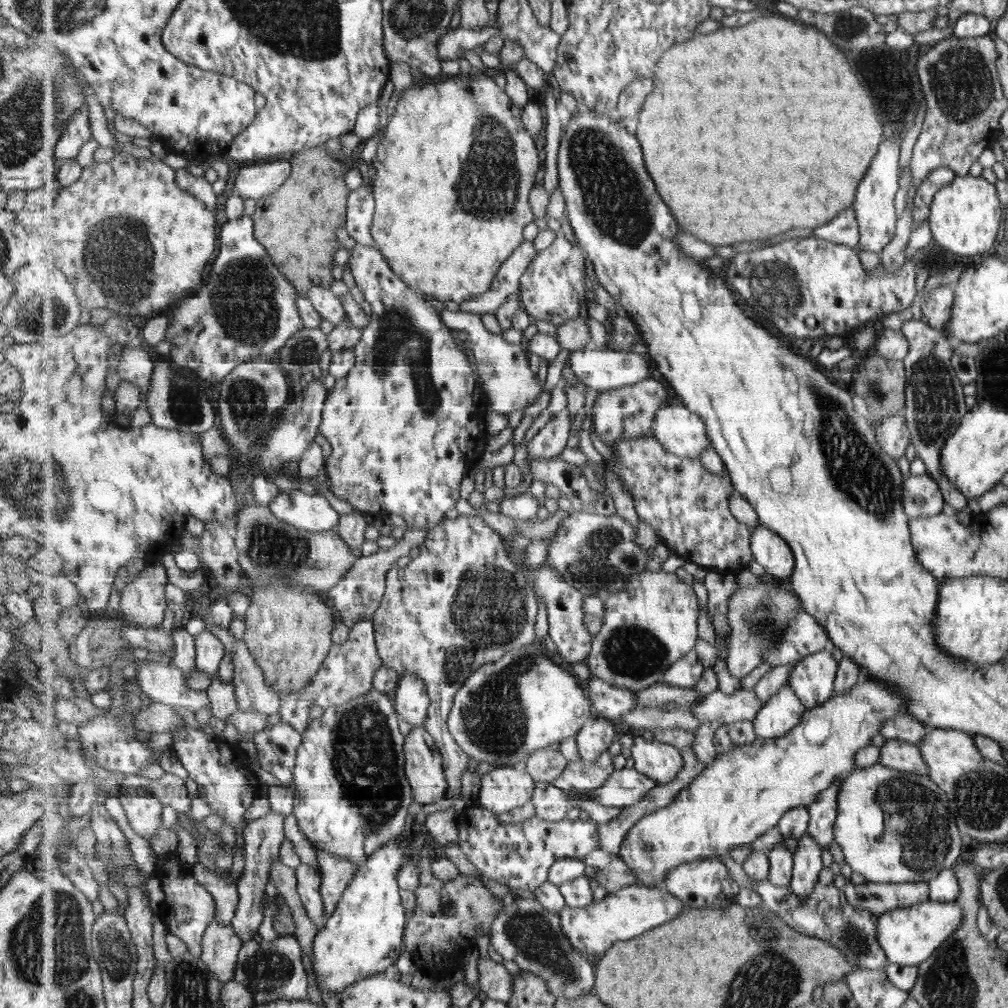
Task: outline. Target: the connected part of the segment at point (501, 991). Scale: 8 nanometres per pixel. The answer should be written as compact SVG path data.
M479 957L477 970L480 990L487 994L487 998L505 1003L511 1000L514 993L514 977L503 963Z

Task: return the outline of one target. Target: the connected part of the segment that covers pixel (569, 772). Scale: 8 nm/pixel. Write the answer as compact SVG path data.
M615 737L615 742L596 762L571 762L551 783L563 791L571 788L581 792L593 792L603 787L615 771L615 758L621 755L621 742Z

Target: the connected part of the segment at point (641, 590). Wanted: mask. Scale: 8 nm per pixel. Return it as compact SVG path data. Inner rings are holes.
M665 570L634 574L631 582L627 582L623 590L613 591L606 598L608 611L604 625L601 632L594 635L587 664L589 671L595 677L605 679L608 684L625 690L649 689L664 680L664 674L671 665L695 650L699 640L699 600L693 586L679 580L677 574Z

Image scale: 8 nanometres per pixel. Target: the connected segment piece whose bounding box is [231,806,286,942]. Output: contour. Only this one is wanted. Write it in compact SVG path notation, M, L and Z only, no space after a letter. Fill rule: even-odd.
M271 806L265 816L250 822L244 831L245 867L241 880L237 884L240 901L231 920L235 932L242 938L242 942L250 941L256 936L259 926L263 924L263 918L266 917L267 884L270 884L269 874L271 874L273 860L280 858L281 847L286 839L285 822L285 812L275 810Z

